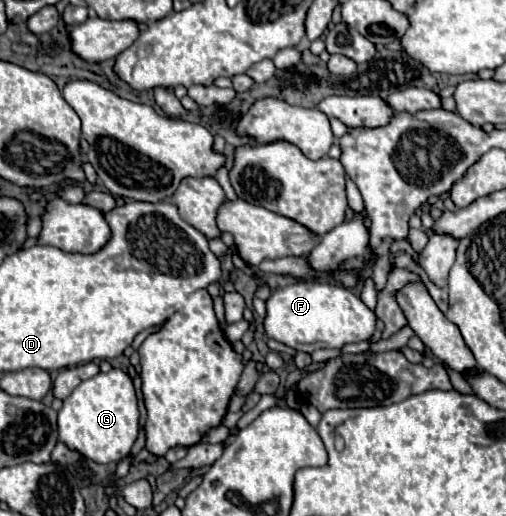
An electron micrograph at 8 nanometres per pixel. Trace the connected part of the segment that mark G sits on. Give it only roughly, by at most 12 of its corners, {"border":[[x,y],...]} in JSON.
{"border":[[113,368],[59,410],[59,440],[109,464],[131,452],[139,408]]}

